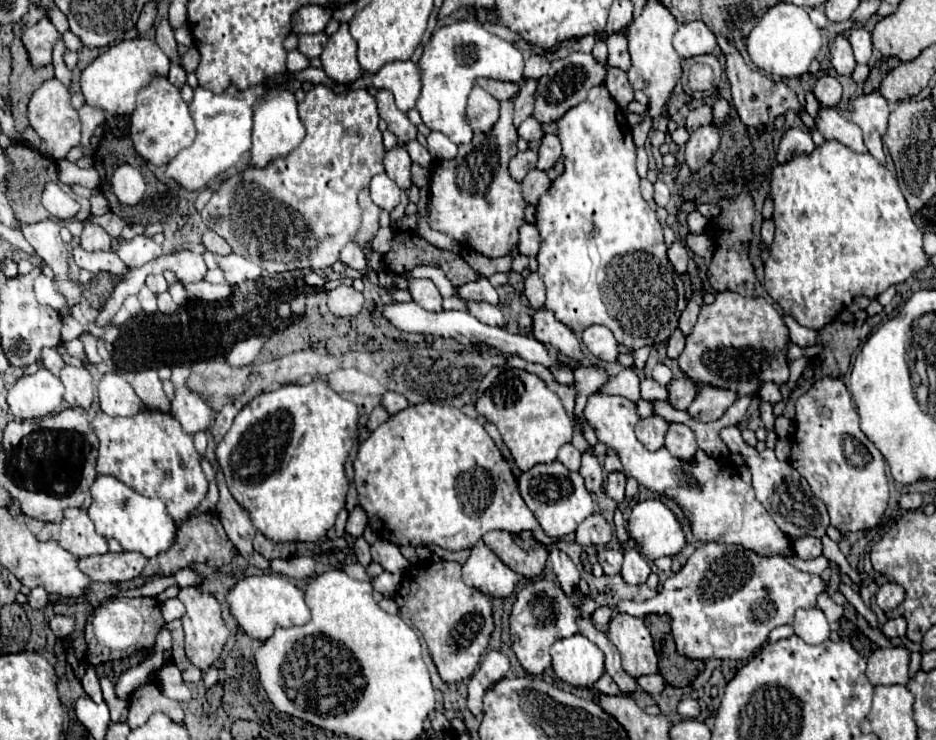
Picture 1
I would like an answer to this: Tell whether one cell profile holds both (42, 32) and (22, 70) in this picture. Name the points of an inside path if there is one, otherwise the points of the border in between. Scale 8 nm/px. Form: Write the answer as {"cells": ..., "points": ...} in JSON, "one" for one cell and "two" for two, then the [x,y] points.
{"cells":"two","points":[[18,36],[21,38],[21,41],[23,42],[25,49],[27,49],[28,51],[31,63],[35,67],[44,67],[45,65],[52,64]]}

